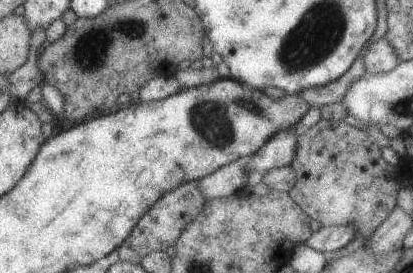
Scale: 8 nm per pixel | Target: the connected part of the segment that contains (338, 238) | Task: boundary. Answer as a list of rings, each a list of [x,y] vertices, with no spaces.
[[[353,224],[341,226],[322,226],[319,231],[312,232],[305,244],[321,253],[330,255],[333,251],[345,247],[357,237],[358,231]]]

